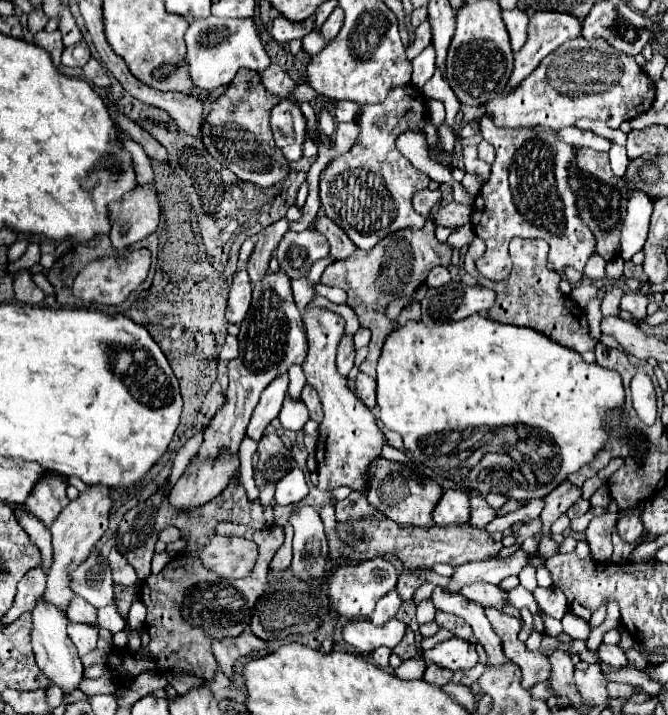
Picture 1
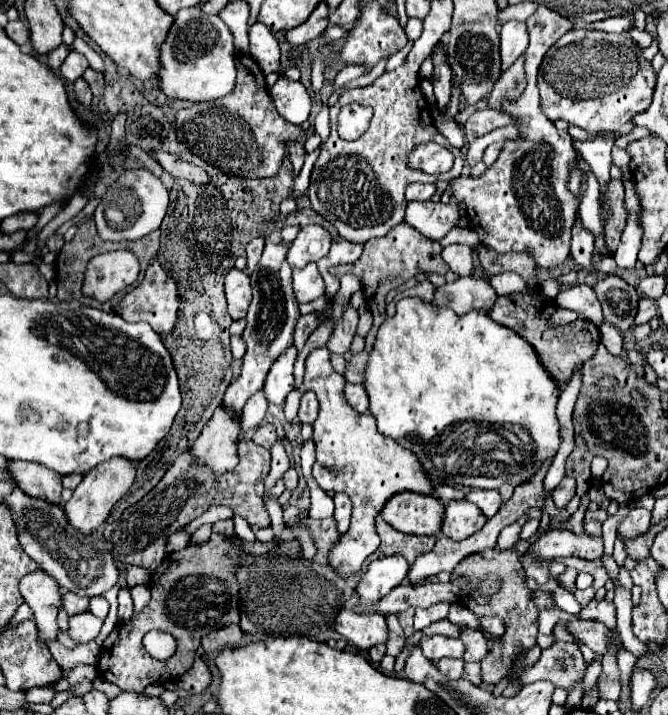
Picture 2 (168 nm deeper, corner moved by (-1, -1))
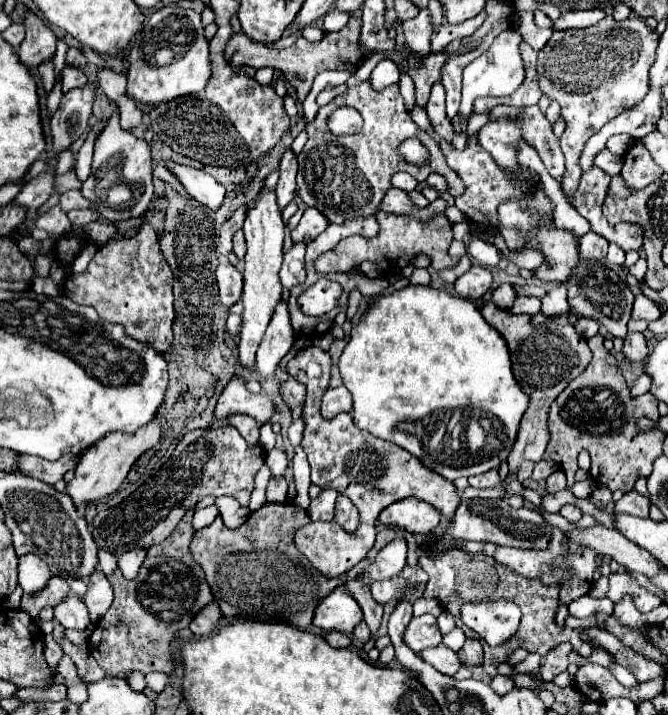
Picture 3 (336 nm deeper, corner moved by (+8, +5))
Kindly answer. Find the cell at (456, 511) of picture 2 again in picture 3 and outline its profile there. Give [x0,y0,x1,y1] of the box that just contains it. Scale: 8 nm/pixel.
[447,499,553,549]

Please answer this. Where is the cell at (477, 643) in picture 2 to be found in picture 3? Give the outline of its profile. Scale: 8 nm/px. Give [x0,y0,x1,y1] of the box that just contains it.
[457,639,483,667]

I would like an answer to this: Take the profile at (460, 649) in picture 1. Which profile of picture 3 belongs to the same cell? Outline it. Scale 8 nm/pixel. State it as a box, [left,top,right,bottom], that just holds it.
[403,615,441,653]

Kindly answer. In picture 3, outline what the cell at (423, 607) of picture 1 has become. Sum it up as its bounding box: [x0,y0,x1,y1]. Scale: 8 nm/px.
[413,597,443,615]

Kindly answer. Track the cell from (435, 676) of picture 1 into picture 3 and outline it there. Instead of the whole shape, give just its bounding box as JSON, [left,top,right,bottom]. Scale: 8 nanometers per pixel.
[419,645,461,677]

